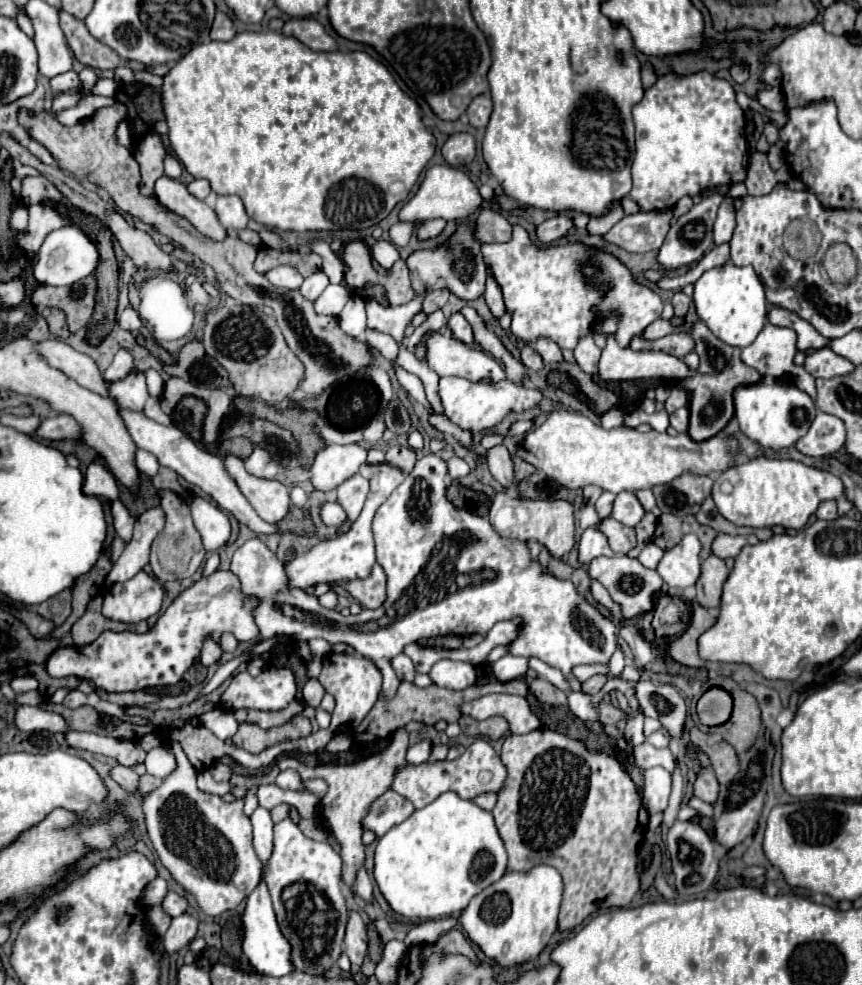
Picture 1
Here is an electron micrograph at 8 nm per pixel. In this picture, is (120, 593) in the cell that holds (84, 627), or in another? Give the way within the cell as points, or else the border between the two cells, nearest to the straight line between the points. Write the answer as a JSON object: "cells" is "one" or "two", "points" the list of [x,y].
{"cells":"two","points":[[104,596],[103,607],[101,608],[104,617],[114,621],[123,621],[124,623],[137,623],[146,620]]}

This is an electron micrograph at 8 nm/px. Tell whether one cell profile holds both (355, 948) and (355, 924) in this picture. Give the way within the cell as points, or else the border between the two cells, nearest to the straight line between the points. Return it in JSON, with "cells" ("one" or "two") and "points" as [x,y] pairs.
{"cells":"one","points":[[357,936]]}

